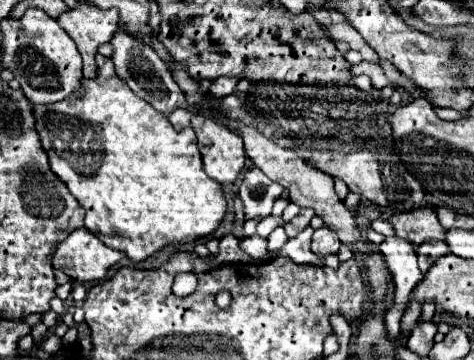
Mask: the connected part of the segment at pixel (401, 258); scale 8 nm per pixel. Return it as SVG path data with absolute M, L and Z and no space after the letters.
M398 236L386 238L380 244L380 252L384 254L384 258L390 266L392 274L394 274L394 284L396 284L393 302L388 307L388 313L384 318L390 338L396 340L400 334L400 318L408 304L408 296L424 276L418 268L416 252L414 252L412 244L408 244L406 240L400 240Z

